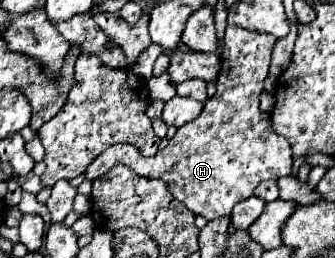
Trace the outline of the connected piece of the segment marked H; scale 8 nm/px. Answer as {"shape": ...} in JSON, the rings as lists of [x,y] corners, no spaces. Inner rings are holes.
{"shape":[[[227,26],[217,94],[205,102],[205,110],[193,122],[183,124],[153,158],[145,158],[131,144],[113,144],[85,170],[85,178],[95,180],[115,164],[127,164],[139,176],[161,178],[167,190],[195,216],[213,220],[231,214],[237,202],[253,196],[259,182],[291,176],[291,146],[273,132],[271,118],[259,110],[259,94],[263,92],[275,42],[277,38],[271,34]]]}

